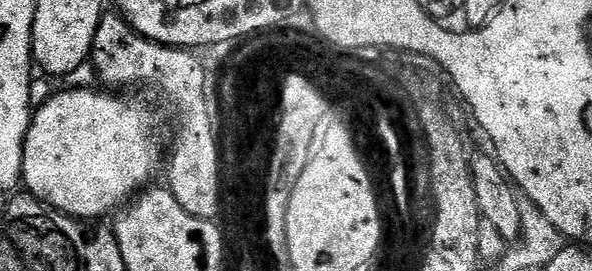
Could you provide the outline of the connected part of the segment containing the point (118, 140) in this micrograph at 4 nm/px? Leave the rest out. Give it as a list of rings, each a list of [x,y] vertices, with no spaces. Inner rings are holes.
[[[61,90],[51,95],[38,110],[36,107],[32,111],[25,137],[25,148],[41,148],[41,154],[23,152],[23,158],[39,158],[23,160],[24,189],[54,210],[82,220],[101,220],[112,210],[120,211],[134,195],[152,183],[149,181],[153,173],[163,166],[161,142],[153,131],[152,112],[137,102],[128,102],[125,98],[116,98],[113,95],[116,93],[101,90]]]

